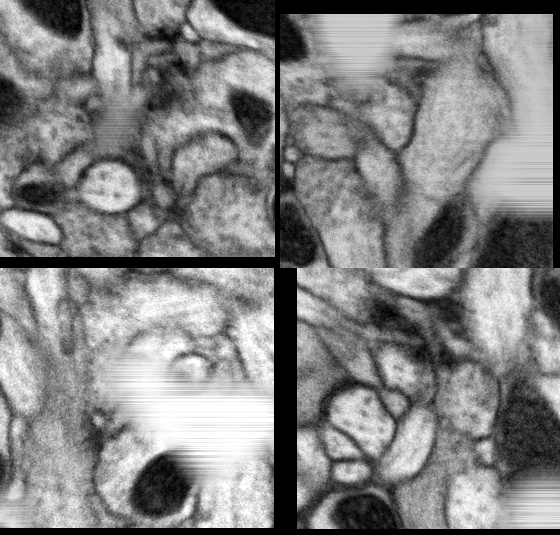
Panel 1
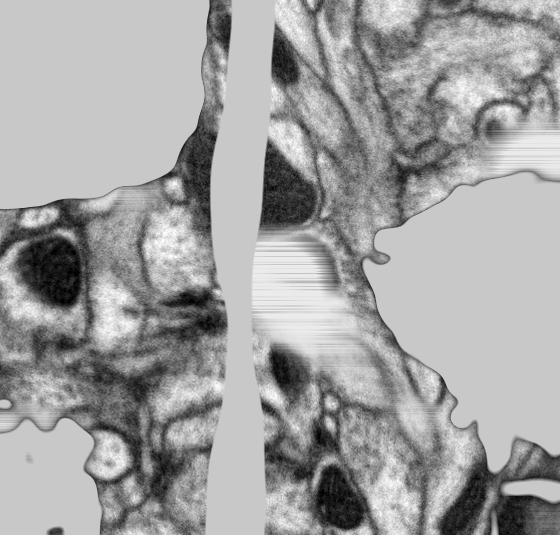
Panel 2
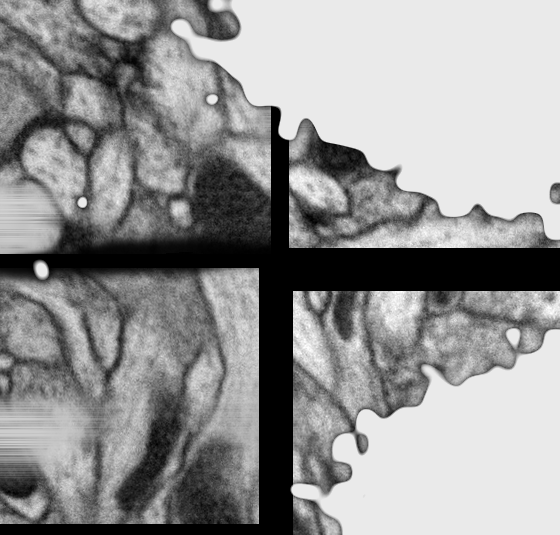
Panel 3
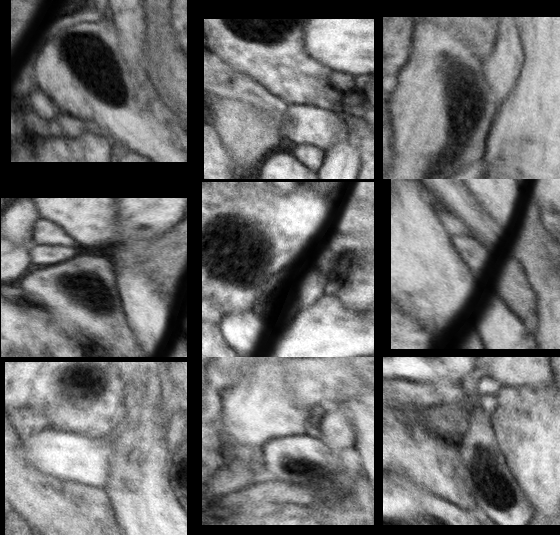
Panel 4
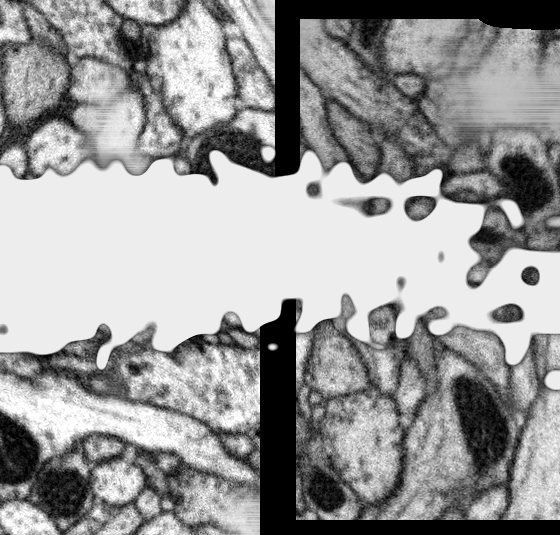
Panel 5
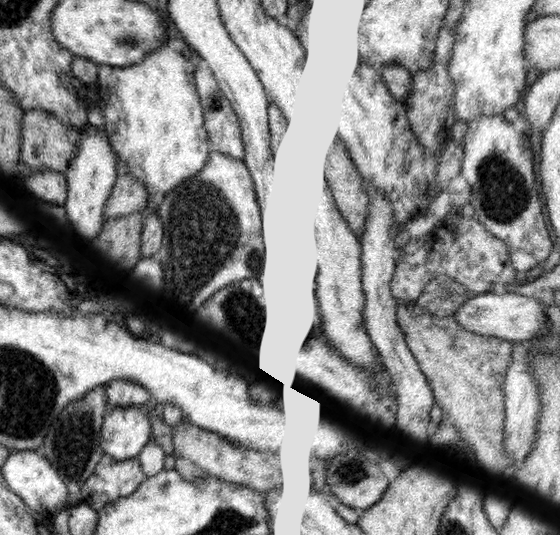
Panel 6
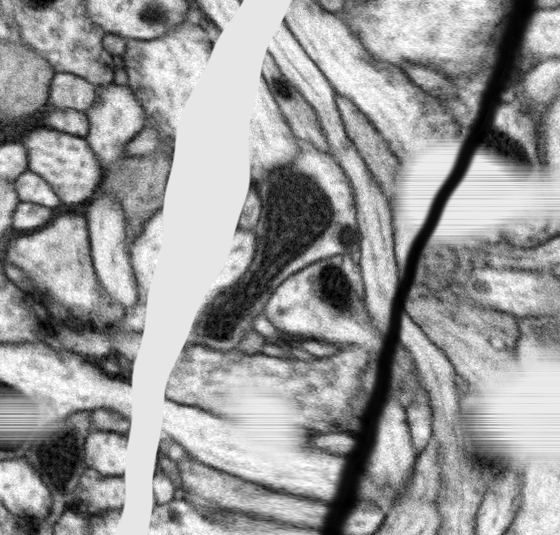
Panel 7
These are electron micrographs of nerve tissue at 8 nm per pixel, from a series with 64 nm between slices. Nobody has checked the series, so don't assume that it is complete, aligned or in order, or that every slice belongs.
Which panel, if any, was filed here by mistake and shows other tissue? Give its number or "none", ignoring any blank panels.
none

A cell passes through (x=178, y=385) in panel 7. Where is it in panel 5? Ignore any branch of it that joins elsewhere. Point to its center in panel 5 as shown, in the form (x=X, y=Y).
(x=229, y=389)

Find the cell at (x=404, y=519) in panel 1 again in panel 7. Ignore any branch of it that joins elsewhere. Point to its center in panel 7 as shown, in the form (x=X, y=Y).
(x=140, y=181)

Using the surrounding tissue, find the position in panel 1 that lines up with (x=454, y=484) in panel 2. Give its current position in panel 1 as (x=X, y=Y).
(x=421, y=213)

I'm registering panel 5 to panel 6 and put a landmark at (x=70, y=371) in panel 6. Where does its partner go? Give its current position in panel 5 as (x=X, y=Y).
(x=45, y=427)

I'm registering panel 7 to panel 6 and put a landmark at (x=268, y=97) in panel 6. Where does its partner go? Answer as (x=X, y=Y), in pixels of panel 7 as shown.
(x=332, y=86)

